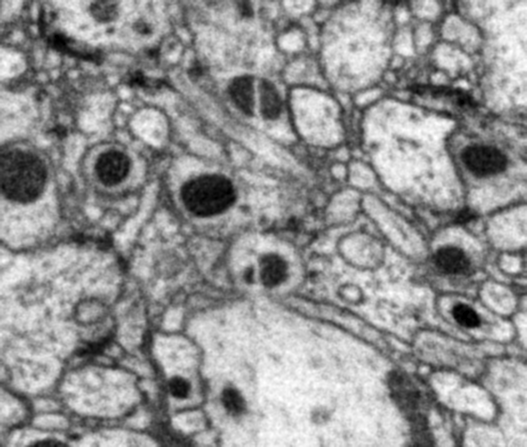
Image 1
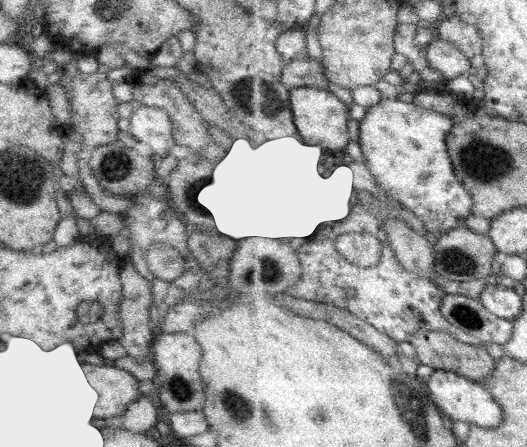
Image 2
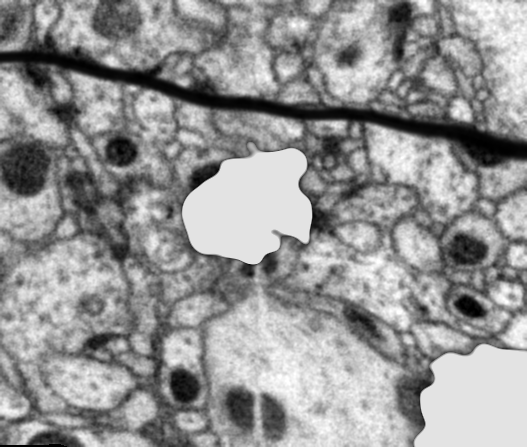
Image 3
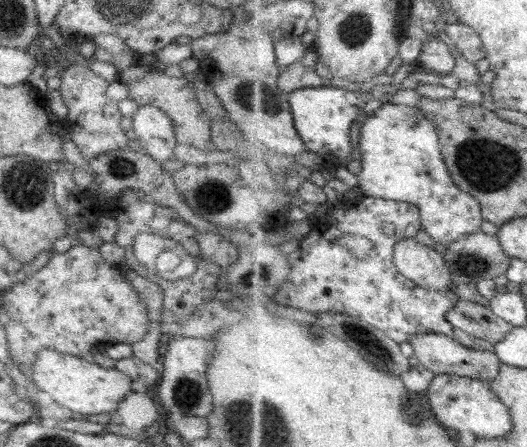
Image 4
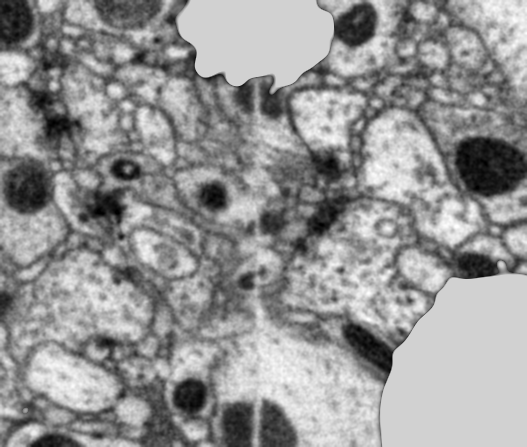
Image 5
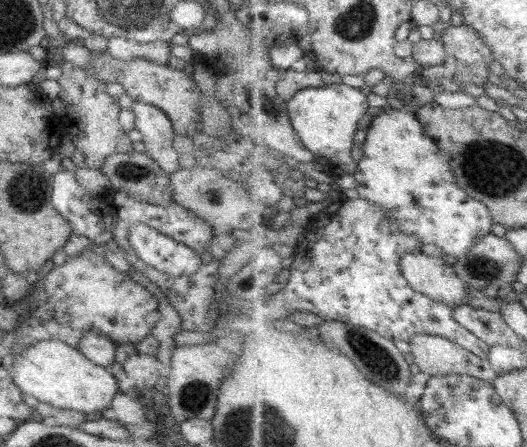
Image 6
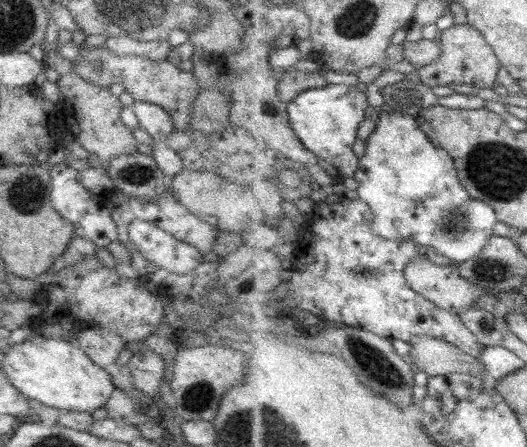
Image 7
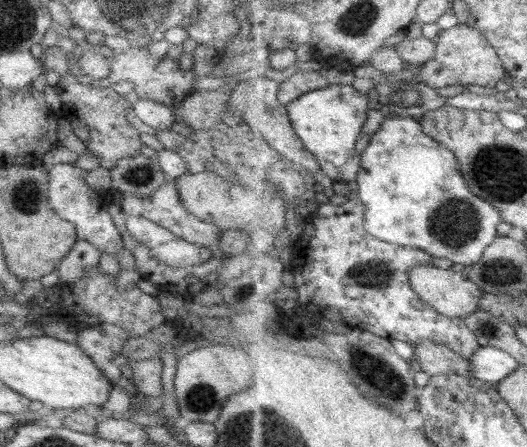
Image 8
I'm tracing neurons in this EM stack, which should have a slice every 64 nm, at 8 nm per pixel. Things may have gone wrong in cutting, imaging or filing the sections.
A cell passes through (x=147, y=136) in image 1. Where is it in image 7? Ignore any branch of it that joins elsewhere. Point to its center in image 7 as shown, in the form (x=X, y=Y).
(x=154, y=120)

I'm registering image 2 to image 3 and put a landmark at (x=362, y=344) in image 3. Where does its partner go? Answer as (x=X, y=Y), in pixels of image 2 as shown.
(x=361, y=354)

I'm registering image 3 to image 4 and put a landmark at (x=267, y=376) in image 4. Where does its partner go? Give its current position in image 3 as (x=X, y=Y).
(x=268, y=369)

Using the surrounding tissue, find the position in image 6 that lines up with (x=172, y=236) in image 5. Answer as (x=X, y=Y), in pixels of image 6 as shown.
(x=172, y=236)

